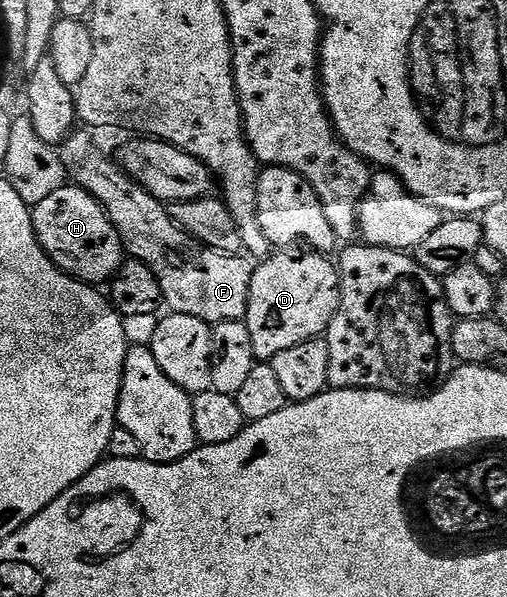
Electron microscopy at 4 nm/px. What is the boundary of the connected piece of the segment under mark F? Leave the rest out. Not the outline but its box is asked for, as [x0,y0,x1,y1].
[59,129,256,325]

